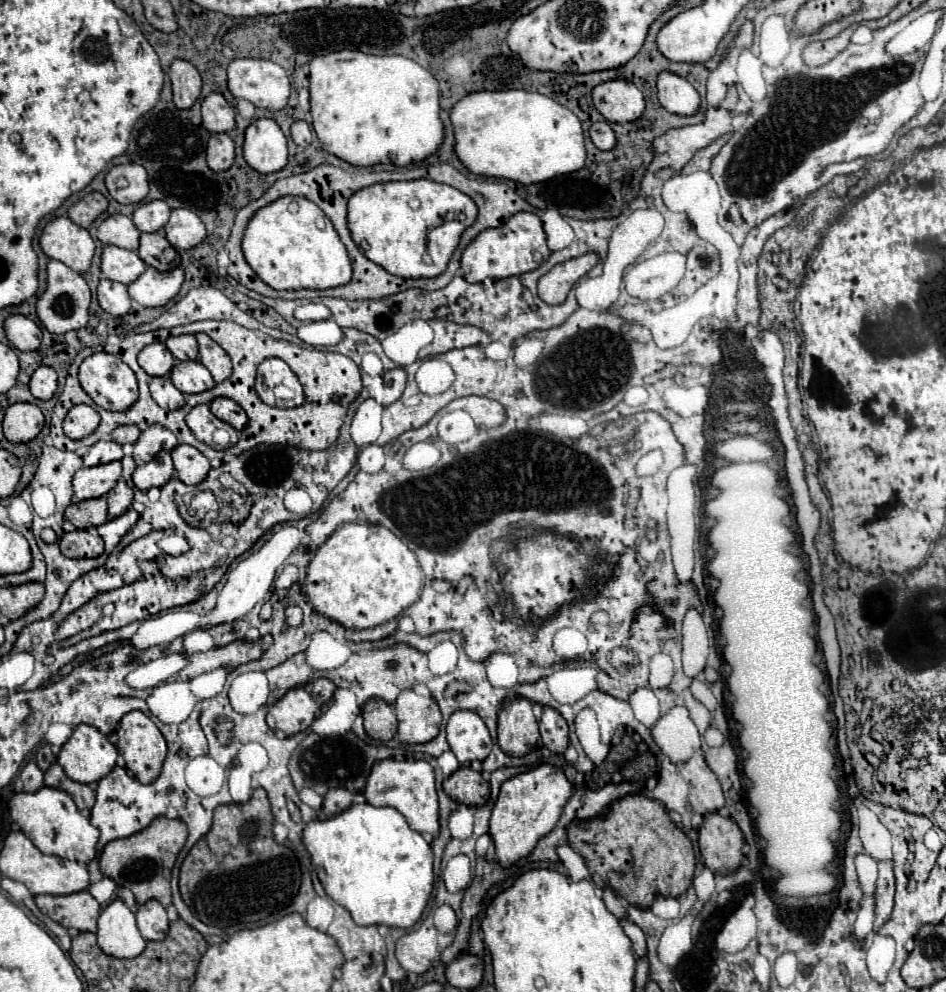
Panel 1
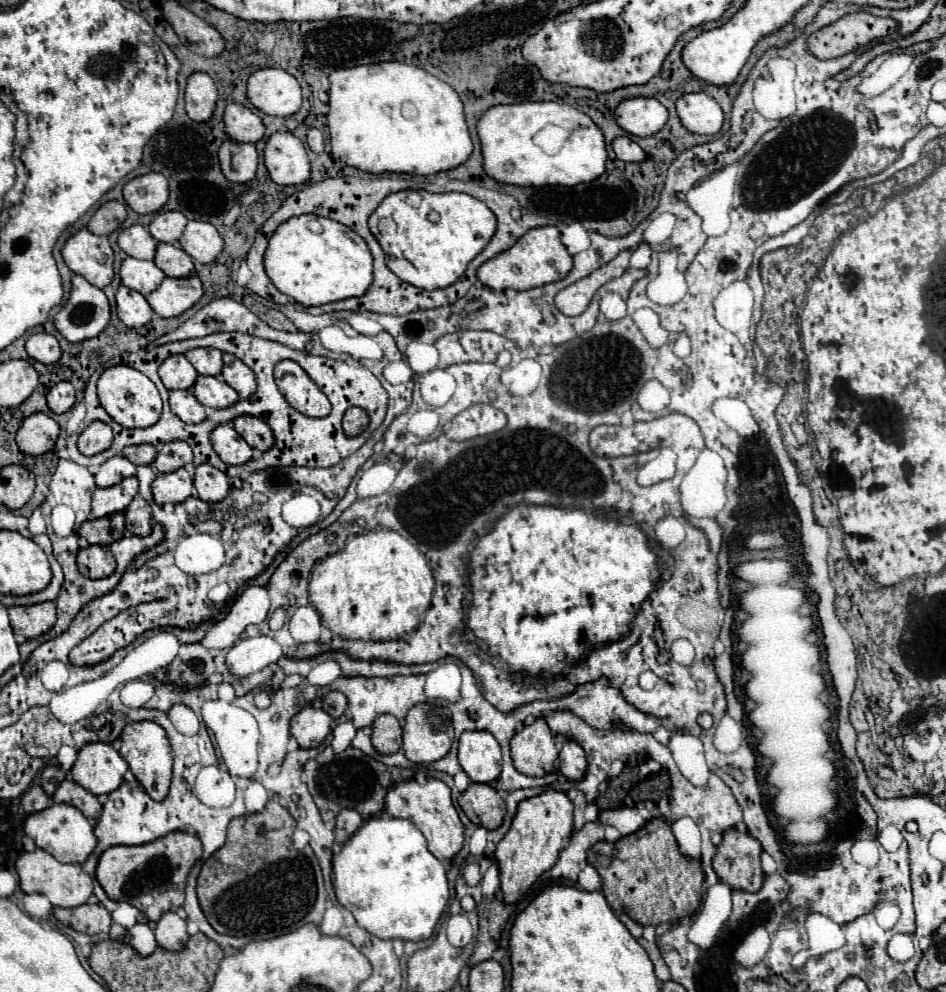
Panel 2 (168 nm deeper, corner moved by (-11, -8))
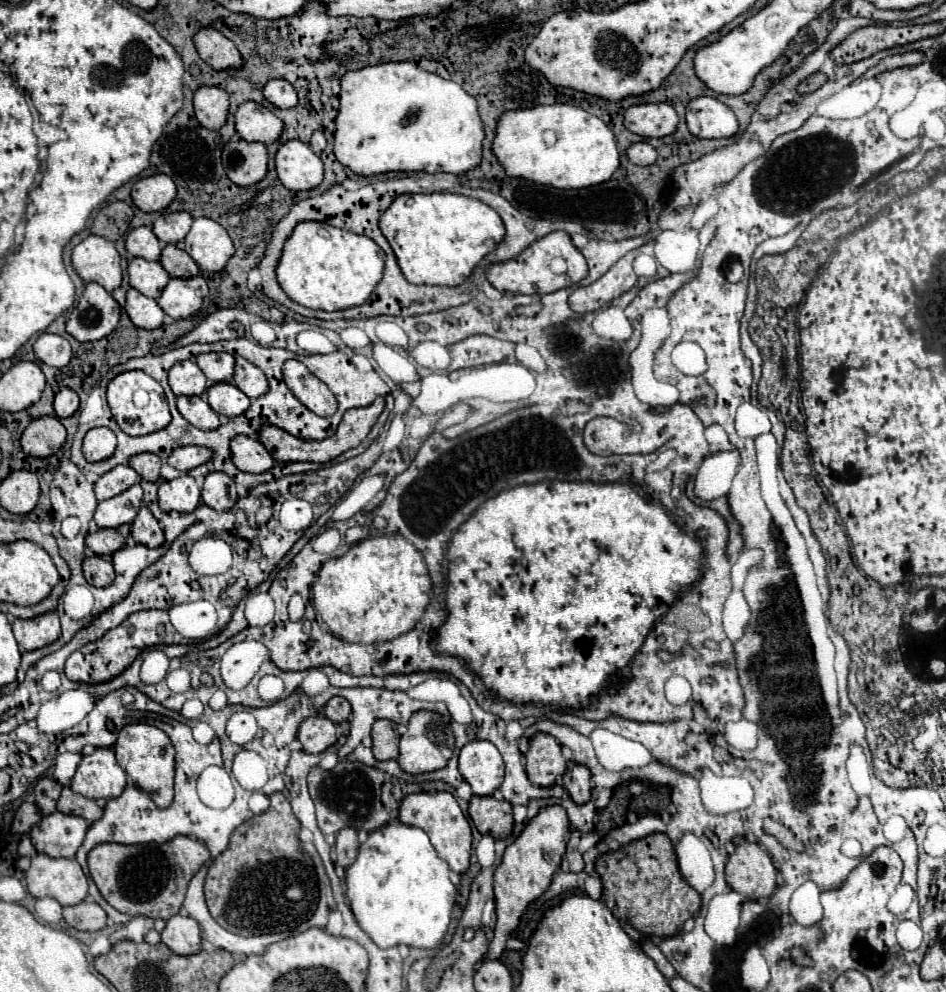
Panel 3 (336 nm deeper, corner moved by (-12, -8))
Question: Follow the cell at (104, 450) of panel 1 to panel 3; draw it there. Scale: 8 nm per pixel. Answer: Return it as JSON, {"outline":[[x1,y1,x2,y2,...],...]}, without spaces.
{"outline":[[118,465,94,483,94,493,96,493,98,501,104,501,104,499,110,499,114,495,120,495,122,491,126,491,128,487,132,487,140,481,142,481,140,475,132,467]]}

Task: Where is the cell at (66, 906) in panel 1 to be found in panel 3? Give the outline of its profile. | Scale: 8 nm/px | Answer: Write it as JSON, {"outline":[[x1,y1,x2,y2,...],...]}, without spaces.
{"outline":[[82,901,72,907,64,907,64,919,70,927,80,931,98,931,106,927,106,913,94,901]]}

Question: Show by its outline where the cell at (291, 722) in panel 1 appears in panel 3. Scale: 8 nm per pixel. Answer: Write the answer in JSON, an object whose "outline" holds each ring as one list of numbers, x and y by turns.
{"outline":[[314,715,300,723,298,739,302,741,306,753,322,753,332,747,338,737,336,727,330,719,326,719,324,715]]}

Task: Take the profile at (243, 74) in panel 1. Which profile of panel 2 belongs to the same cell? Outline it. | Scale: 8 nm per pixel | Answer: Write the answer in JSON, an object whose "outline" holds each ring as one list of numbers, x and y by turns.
{"outline":[[259,69,249,75,247,99,261,113,289,117,301,107,301,87,297,79,283,69]]}

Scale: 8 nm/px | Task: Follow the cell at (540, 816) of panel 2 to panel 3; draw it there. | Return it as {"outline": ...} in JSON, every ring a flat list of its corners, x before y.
{"outline":[[560,805,542,809,534,819,528,821,520,837,506,849,502,863,494,871,494,901,496,901,496,929,494,939,490,941,490,951,486,959,500,959,506,949,510,933,518,927,520,917,532,901,536,901,550,887,552,875,558,871,562,855,566,851,566,841,570,835,570,821,566,811]]}

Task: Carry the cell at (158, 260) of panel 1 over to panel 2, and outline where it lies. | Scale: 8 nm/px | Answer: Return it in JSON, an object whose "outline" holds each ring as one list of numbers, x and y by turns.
{"outline":[[159,243,155,253,155,265,167,275,167,277,191,277,195,275,193,259,171,243]]}

